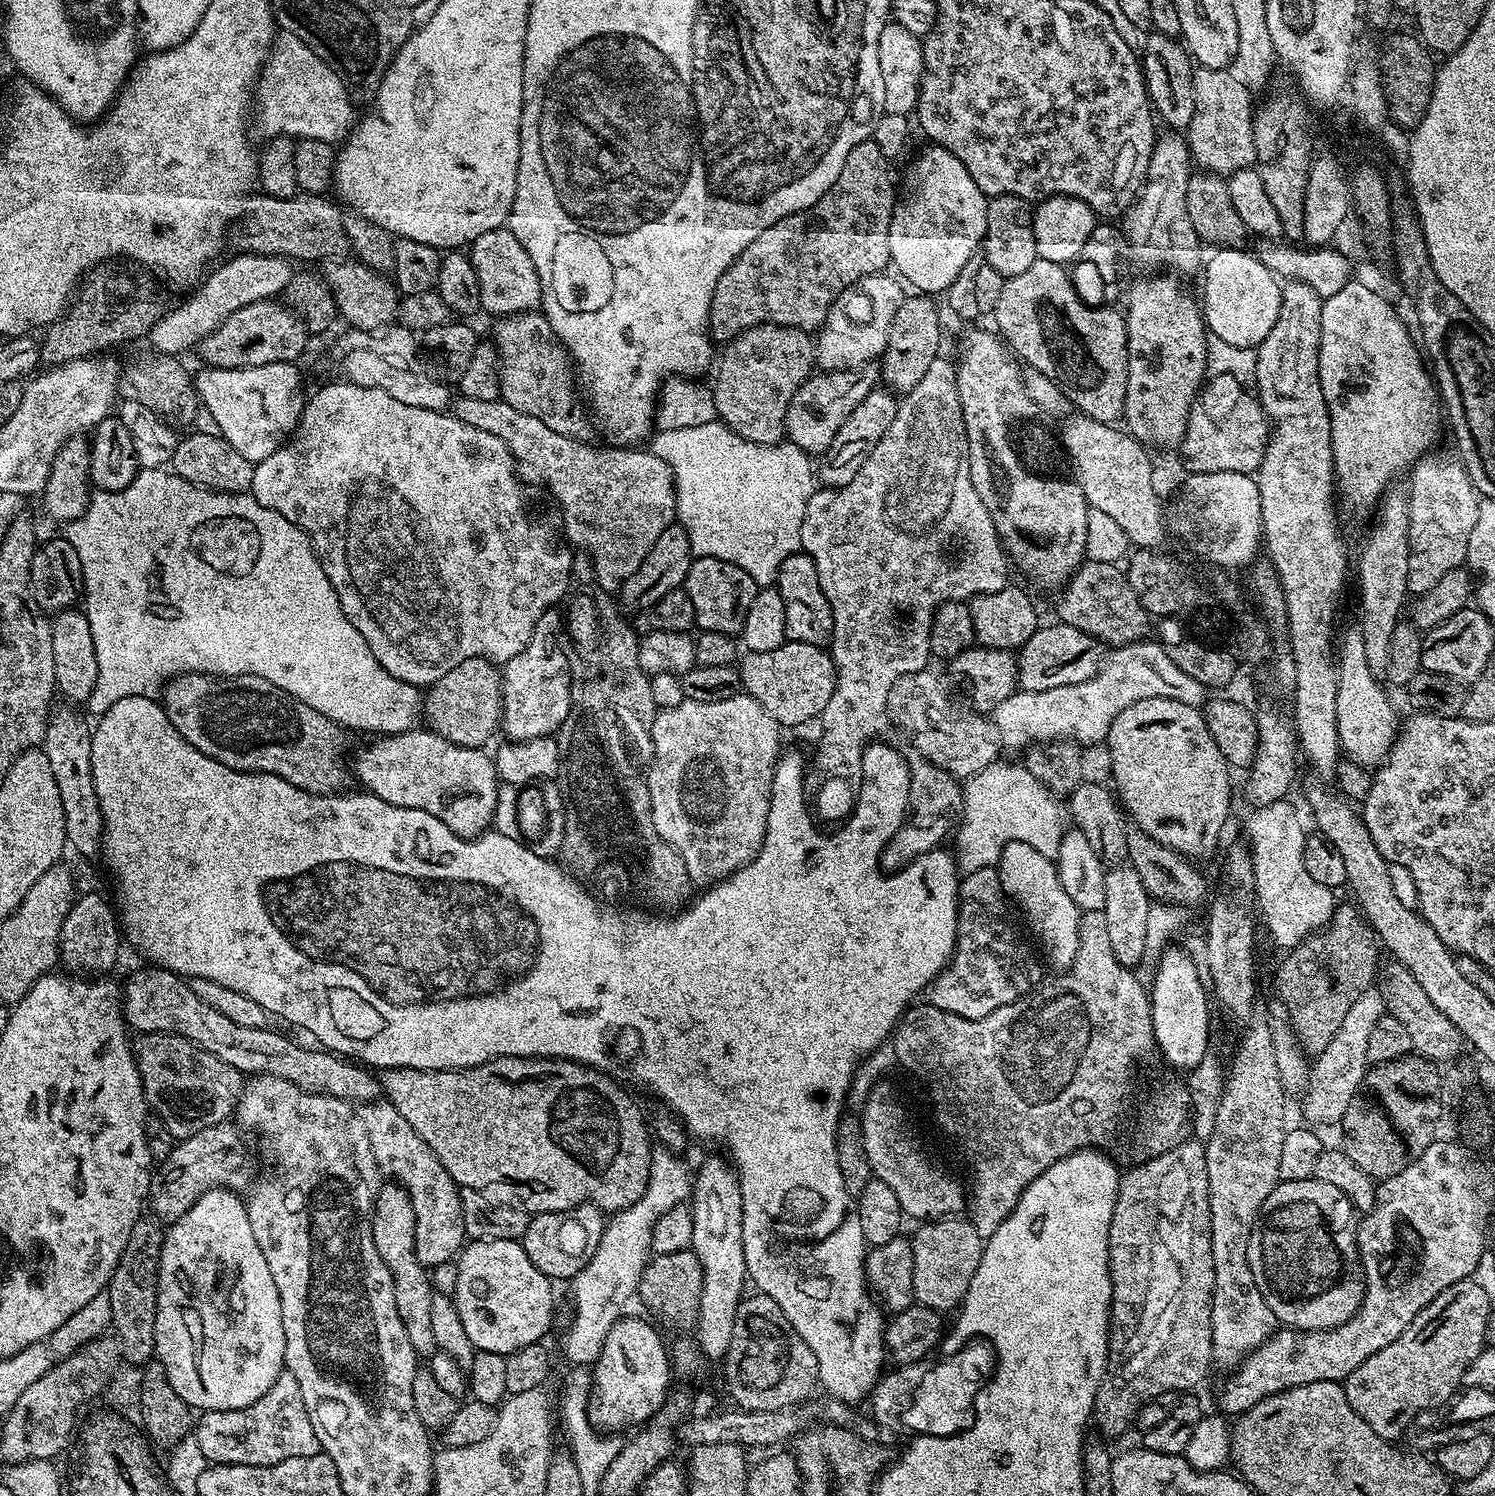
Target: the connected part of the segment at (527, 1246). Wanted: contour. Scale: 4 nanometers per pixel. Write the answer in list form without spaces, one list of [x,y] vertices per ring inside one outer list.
[[[580,1204],[565,1212],[537,1212],[528,1221],[528,1229],[522,1238],[526,1258],[542,1270],[553,1282],[571,1281],[573,1276],[584,1268],[590,1258],[594,1258],[594,1250],[598,1250],[598,1242],[604,1233],[605,1213],[593,1204]]]

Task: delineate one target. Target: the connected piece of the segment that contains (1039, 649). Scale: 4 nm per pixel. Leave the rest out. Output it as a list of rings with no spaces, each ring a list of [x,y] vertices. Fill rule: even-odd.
[[[1053,622],[1037,627],[1035,634],[1018,650],[1016,669],[1018,684],[1023,691],[1054,690],[1054,686],[1074,686],[1074,682],[1086,682],[1100,671],[1106,655],[1105,645],[1098,638],[1086,634],[1069,624]]]

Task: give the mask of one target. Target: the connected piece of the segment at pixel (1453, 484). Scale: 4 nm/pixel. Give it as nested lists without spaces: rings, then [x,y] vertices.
[[[1425,455],[1410,470],[1412,488],[1408,492],[1410,526],[1408,527],[1408,590],[1422,594],[1435,586],[1450,570],[1461,567],[1468,558],[1470,533],[1478,522],[1478,493],[1463,464],[1455,459]]]

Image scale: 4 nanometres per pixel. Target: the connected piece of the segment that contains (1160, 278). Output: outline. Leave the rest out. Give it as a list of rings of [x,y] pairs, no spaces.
[[[1152,274],[1145,280],[1136,280],[1128,292],[1128,308],[1124,312],[1126,338],[1128,339],[1128,377],[1126,378],[1126,402],[1122,417],[1127,431],[1139,444],[1156,448],[1179,449],[1184,440],[1190,410],[1200,389],[1209,375],[1207,346],[1210,333],[1205,327],[1201,305],[1172,274]]]

